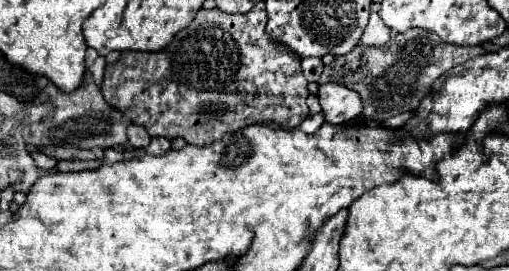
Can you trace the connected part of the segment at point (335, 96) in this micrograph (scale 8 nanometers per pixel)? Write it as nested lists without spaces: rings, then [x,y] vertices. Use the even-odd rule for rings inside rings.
[[[335,83],[319,85],[317,95],[319,95],[321,107],[323,107],[325,119],[333,125],[349,123],[349,121],[357,119],[363,111],[361,97],[343,85],[335,85]]]

